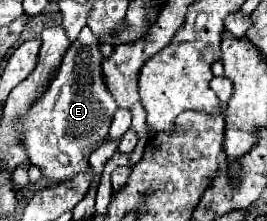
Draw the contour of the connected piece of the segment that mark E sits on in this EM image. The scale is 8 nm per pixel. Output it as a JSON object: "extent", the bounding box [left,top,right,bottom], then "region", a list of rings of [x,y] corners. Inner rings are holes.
{"extent":[20,27,118,183],"region":[[[84,27],[66,51],[58,75],[50,83],[46,95],[32,107],[28,119],[20,119],[20,143],[24,143],[30,163],[40,167],[46,181],[60,183],[88,171],[92,145],[98,143],[110,129],[118,107],[102,81],[102,59],[96,35]]]}

